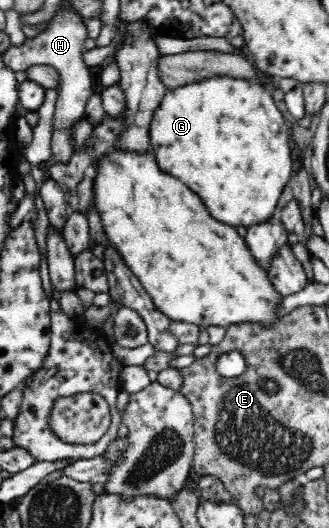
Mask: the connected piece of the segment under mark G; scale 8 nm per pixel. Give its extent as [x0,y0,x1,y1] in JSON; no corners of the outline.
[150,76,296,228]

